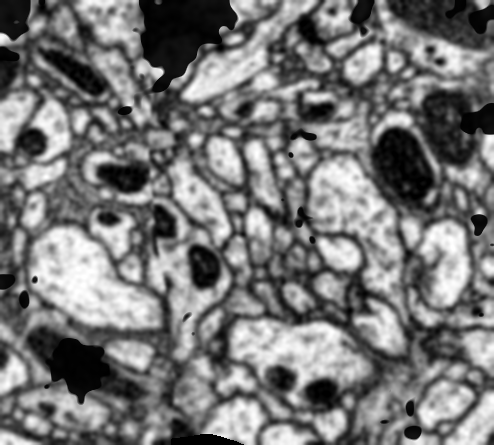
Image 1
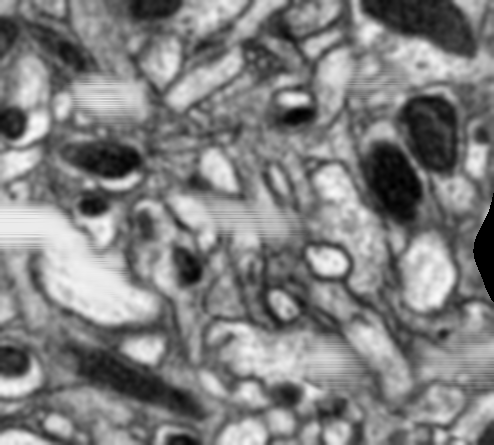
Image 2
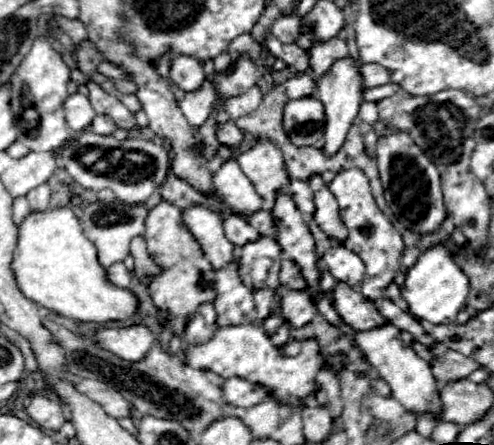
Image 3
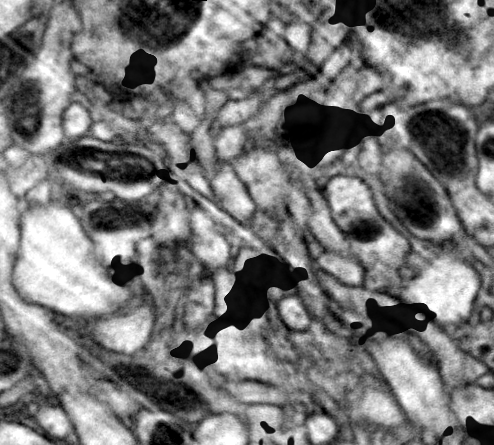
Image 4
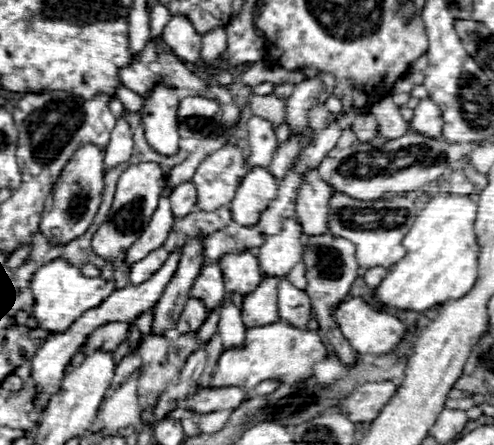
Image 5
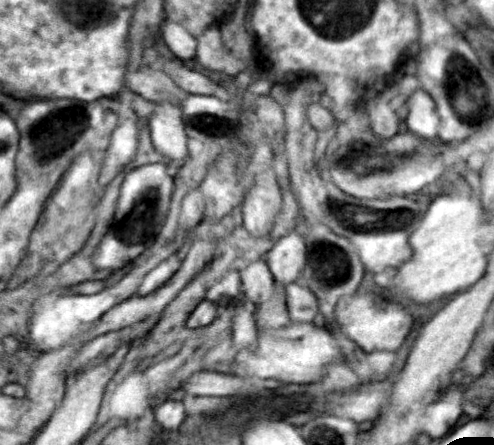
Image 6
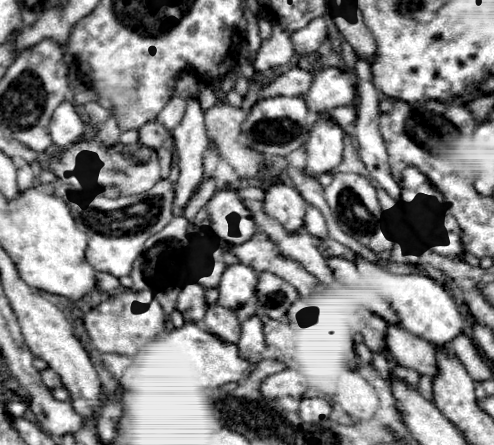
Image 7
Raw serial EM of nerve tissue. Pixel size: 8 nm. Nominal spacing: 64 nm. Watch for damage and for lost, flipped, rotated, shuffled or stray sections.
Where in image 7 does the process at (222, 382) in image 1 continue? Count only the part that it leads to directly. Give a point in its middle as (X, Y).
(289, 383)

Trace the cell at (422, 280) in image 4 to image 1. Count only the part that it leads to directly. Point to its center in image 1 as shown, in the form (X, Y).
(443, 265)

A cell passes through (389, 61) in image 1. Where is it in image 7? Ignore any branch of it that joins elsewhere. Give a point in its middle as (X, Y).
(338, 86)

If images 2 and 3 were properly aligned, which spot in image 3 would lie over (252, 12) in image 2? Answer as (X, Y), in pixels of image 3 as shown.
(263, 18)

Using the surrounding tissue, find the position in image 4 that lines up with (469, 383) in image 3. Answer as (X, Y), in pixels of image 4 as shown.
(476, 387)

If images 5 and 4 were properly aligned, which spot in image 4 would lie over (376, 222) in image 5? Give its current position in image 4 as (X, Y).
(118, 222)

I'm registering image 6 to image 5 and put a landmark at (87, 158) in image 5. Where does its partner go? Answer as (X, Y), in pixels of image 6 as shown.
(89, 161)

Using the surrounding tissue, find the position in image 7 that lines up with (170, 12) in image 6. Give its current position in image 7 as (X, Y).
(321, 7)

